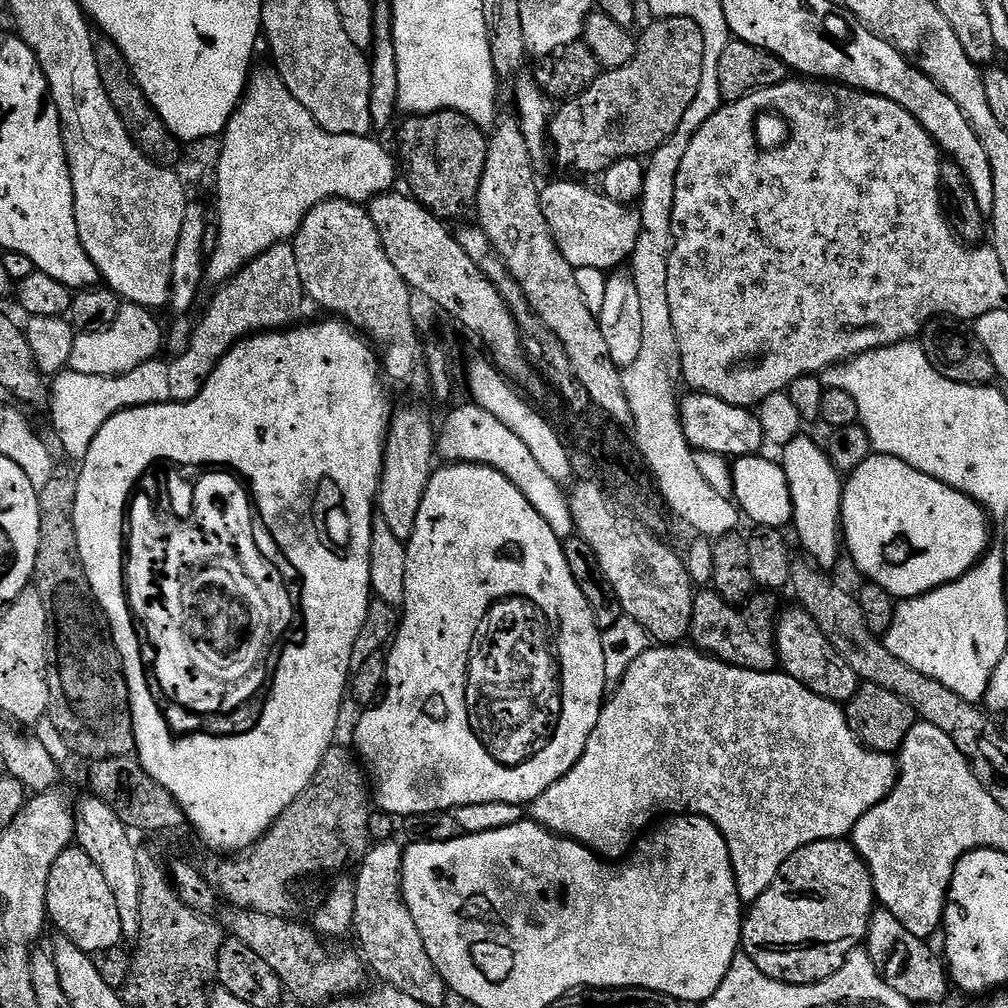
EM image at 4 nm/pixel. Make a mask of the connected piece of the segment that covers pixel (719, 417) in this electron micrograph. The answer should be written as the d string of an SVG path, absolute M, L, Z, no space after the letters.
M692 392L679 401L684 436L695 451L708 451L727 458L757 455L765 447L762 422L755 411L722 402L705 392Z

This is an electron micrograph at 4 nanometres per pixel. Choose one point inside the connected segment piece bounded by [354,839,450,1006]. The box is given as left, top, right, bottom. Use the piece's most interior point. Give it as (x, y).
(390, 944)

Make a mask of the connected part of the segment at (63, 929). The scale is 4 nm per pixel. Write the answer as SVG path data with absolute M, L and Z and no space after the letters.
M79 846L66 849L58 862L54 862L50 870L50 882L46 886L46 906L48 920L56 923L59 931L70 942L74 942L78 950L95 954L115 948L125 939L114 893L110 891L102 870L94 866L94 862Z

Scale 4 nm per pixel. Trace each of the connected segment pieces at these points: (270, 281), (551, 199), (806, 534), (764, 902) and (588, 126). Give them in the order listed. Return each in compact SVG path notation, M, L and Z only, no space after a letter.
M291 243L275 244L270 250L263 252L258 258L254 258L236 275L233 280L219 285L215 289L212 301L204 312L204 317L193 327L192 337L188 343L188 349L175 357L176 361L168 364L170 370L170 401L185 404L194 398L202 390L202 386L210 378L210 374L218 366L218 362L240 340L248 336L254 336L262 332L278 332L287 330L301 319L300 311L306 305L302 277L298 274L298 258L294 254Z
M556 180L540 188L542 214L550 226L550 234L562 250L562 258L577 268L593 268L605 274L631 261L634 246L638 246L640 214L635 207L614 202L603 191L575 184L572 180Z
M807 434L795 436L782 450L782 467L788 483L788 496L792 499L792 523L796 528L796 536L800 539L802 547L808 551L806 554L809 561L815 562L821 569L828 570L832 563L842 556L842 525L840 522L840 507L844 497L845 481L835 466L833 466L828 453L819 444L816 445Z
M847 839L819 840L813 844L807 844L802 846L802 850L798 850L794 854L790 854L790 858L786 858L782 870L778 870L778 878L774 878L774 882L770 882L767 890L754 903L747 905L744 912L744 925L740 931L743 955L748 956L750 962L754 962L754 966L758 966L758 970L762 970L762 974L766 974L772 980L781 980L783 984L817 984L833 976L844 965L849 954L867 941L868 927L877 904L876 891L874 890L870 870L864 859L857 854L856 848L851 842Z
M662 16L651 21L653 24L649 26L648 29L645 30L644 33L639 33L638 39L636 41L636 53L634 54L634 58L630 58L630 62L626 62L626 66L622 66L621 68L610 68L604 71L601 71L600 76L598 77L593 84L591 84L588 89L582 93L580 96L573 96L567 102L561 103L564 104L560 109L555 109L554 115L551 117L549 126L548 126L548 134L550 137L550 148L556 151L556 160L561 164L564 168L569 168L572 172L581 172L584 176L592 176L595 174L602 174L612 165L614 162L618 162L619 160L634 160L637 158L647 158L652 155L653 152L658 150L658 146L662 146L666 141L670 138L670 134L674 134L674 130L678 130L678 122L682 122L682 118L686 115L686 109L690 107L690 102L694 102L694 98L698 98L698 86L702 83L702 62L704 61L704 55L706 54L706 42L702 42L702 30L698 30L698 22L694 22L690 18L682 18L681 16Z

